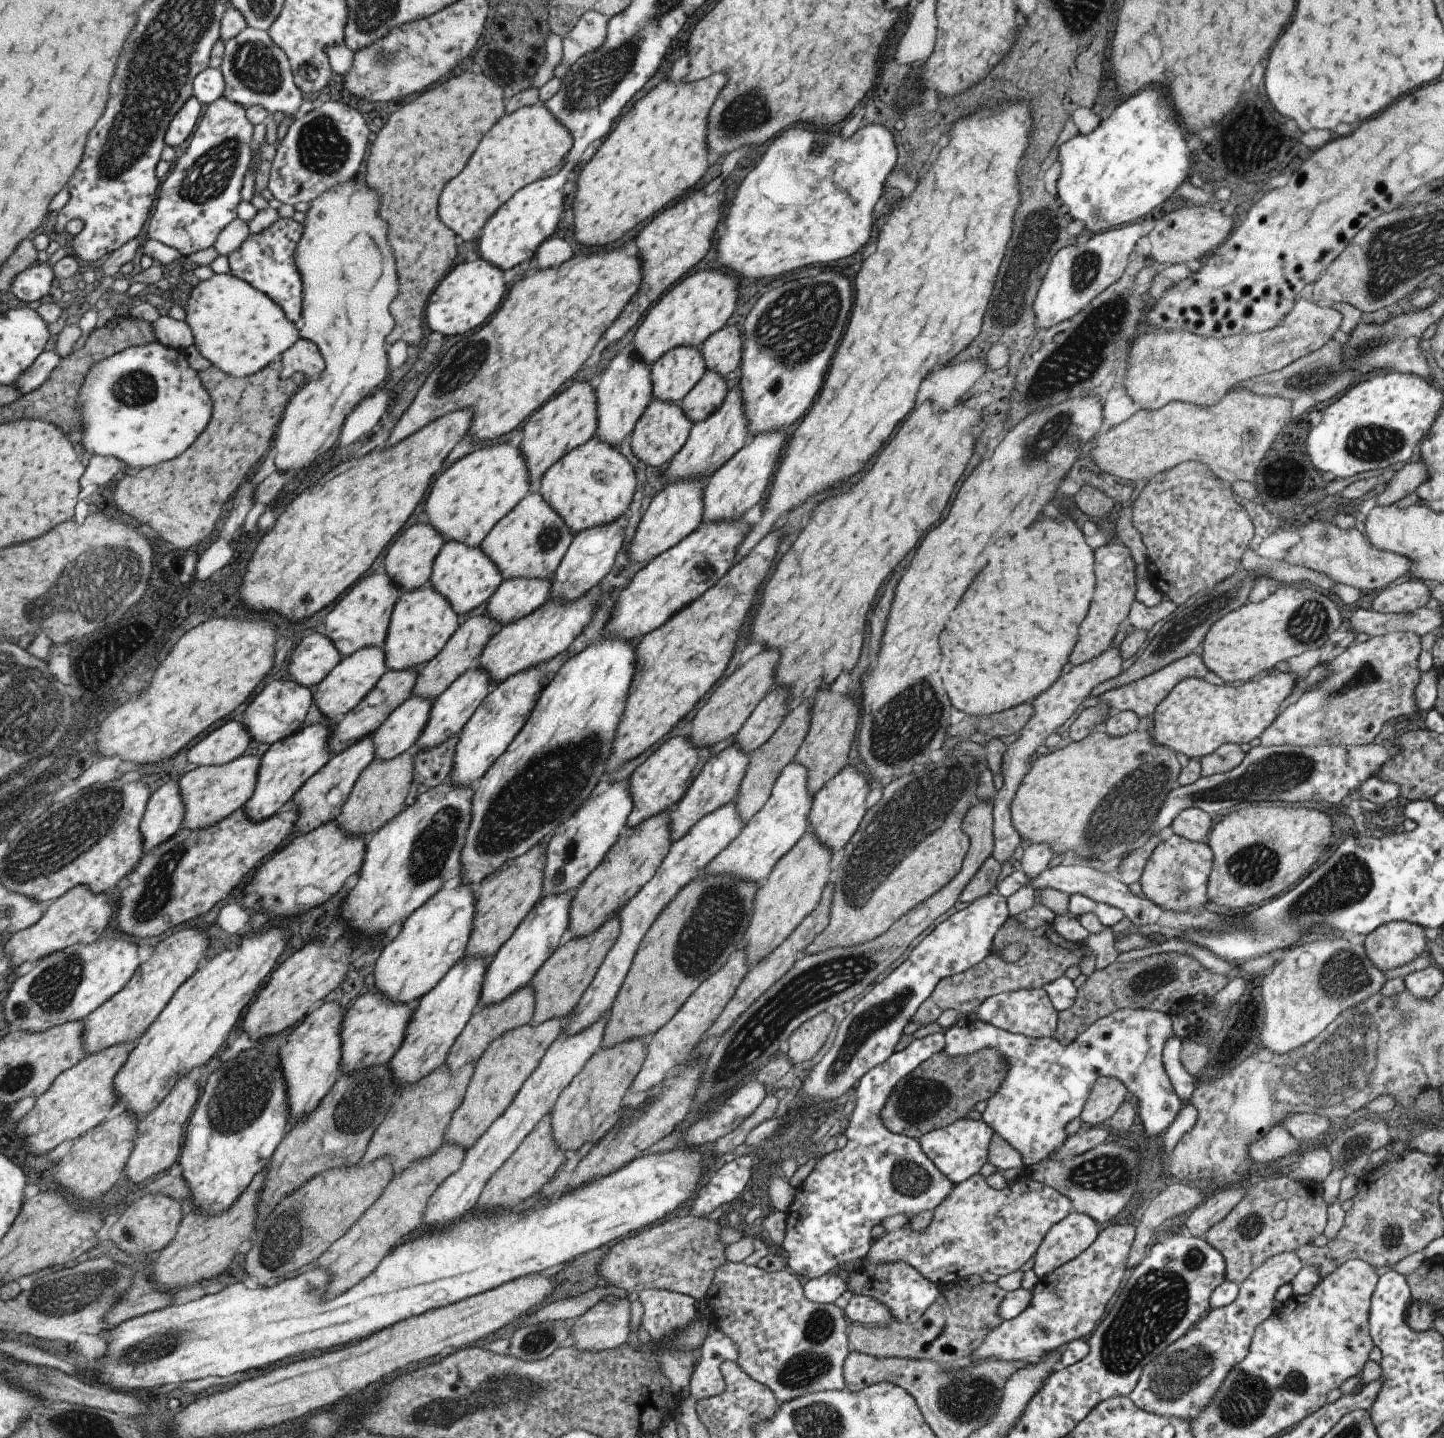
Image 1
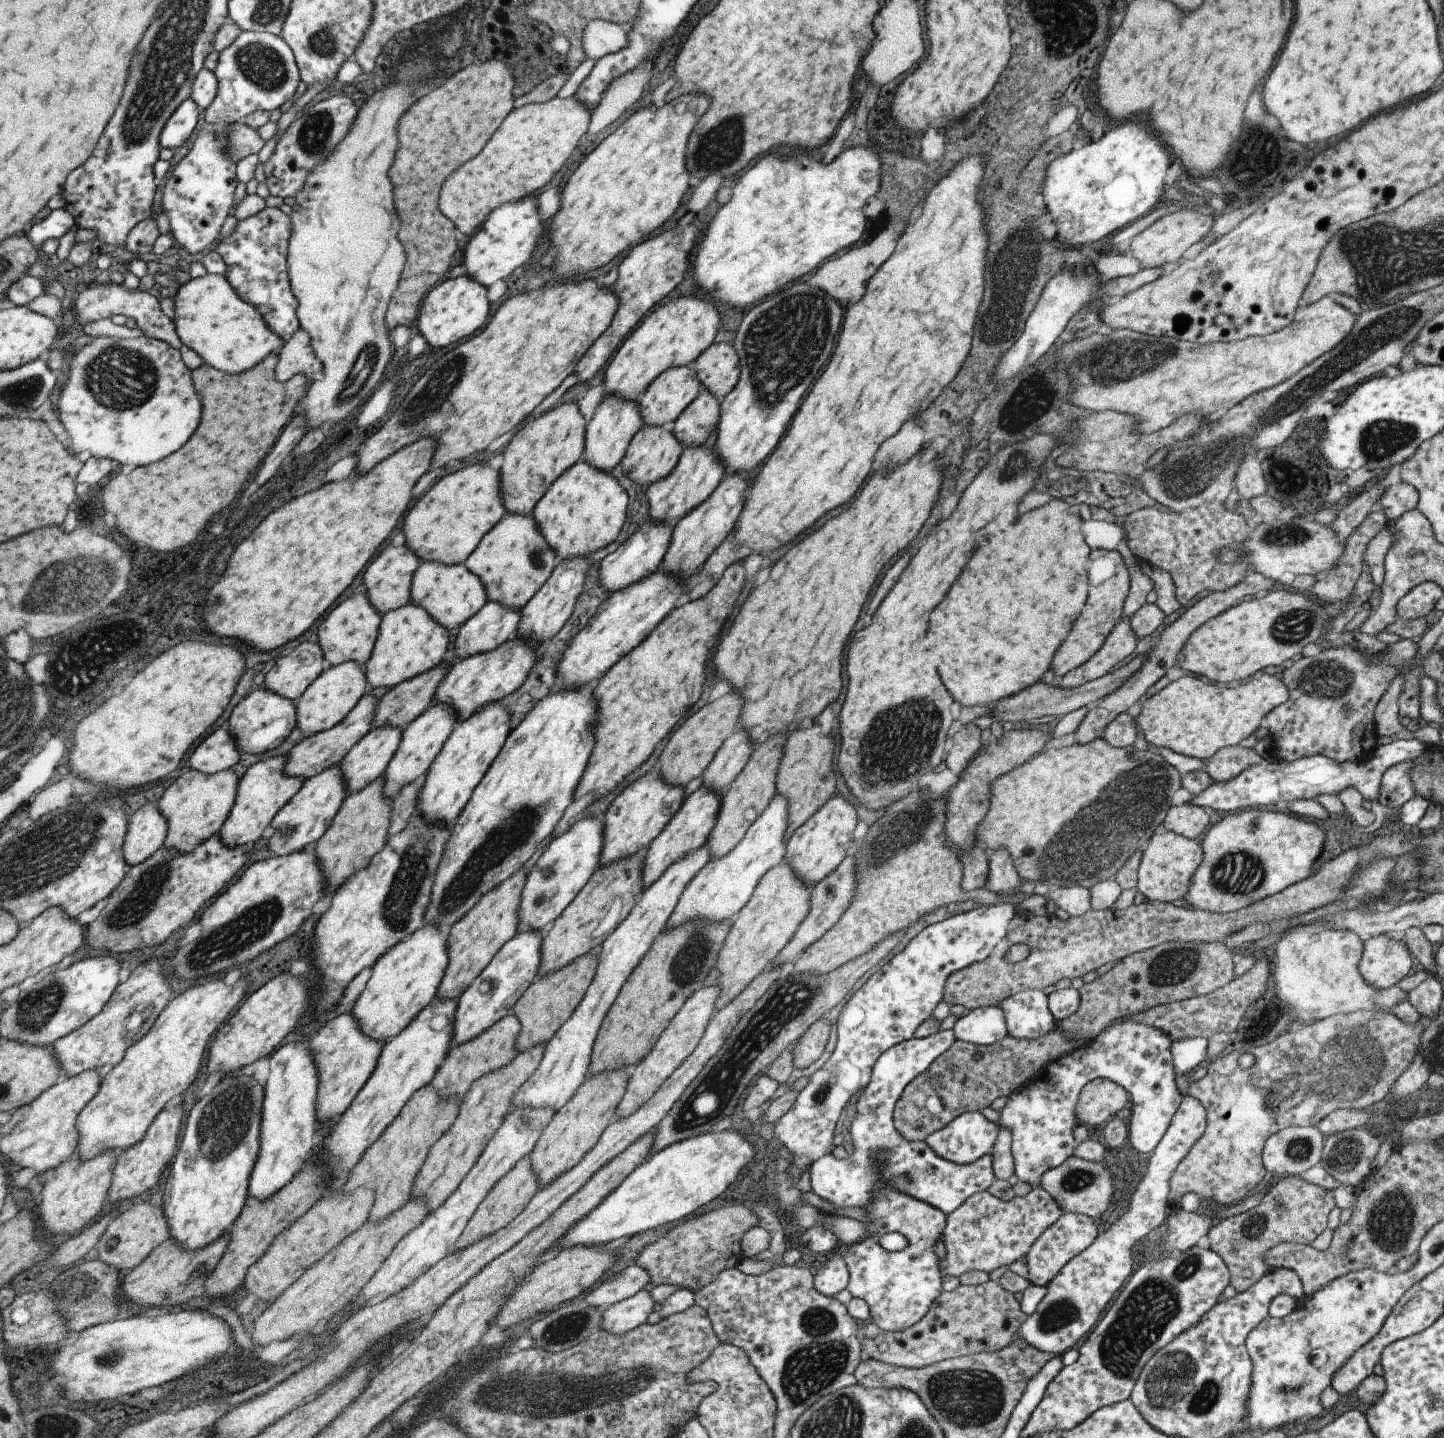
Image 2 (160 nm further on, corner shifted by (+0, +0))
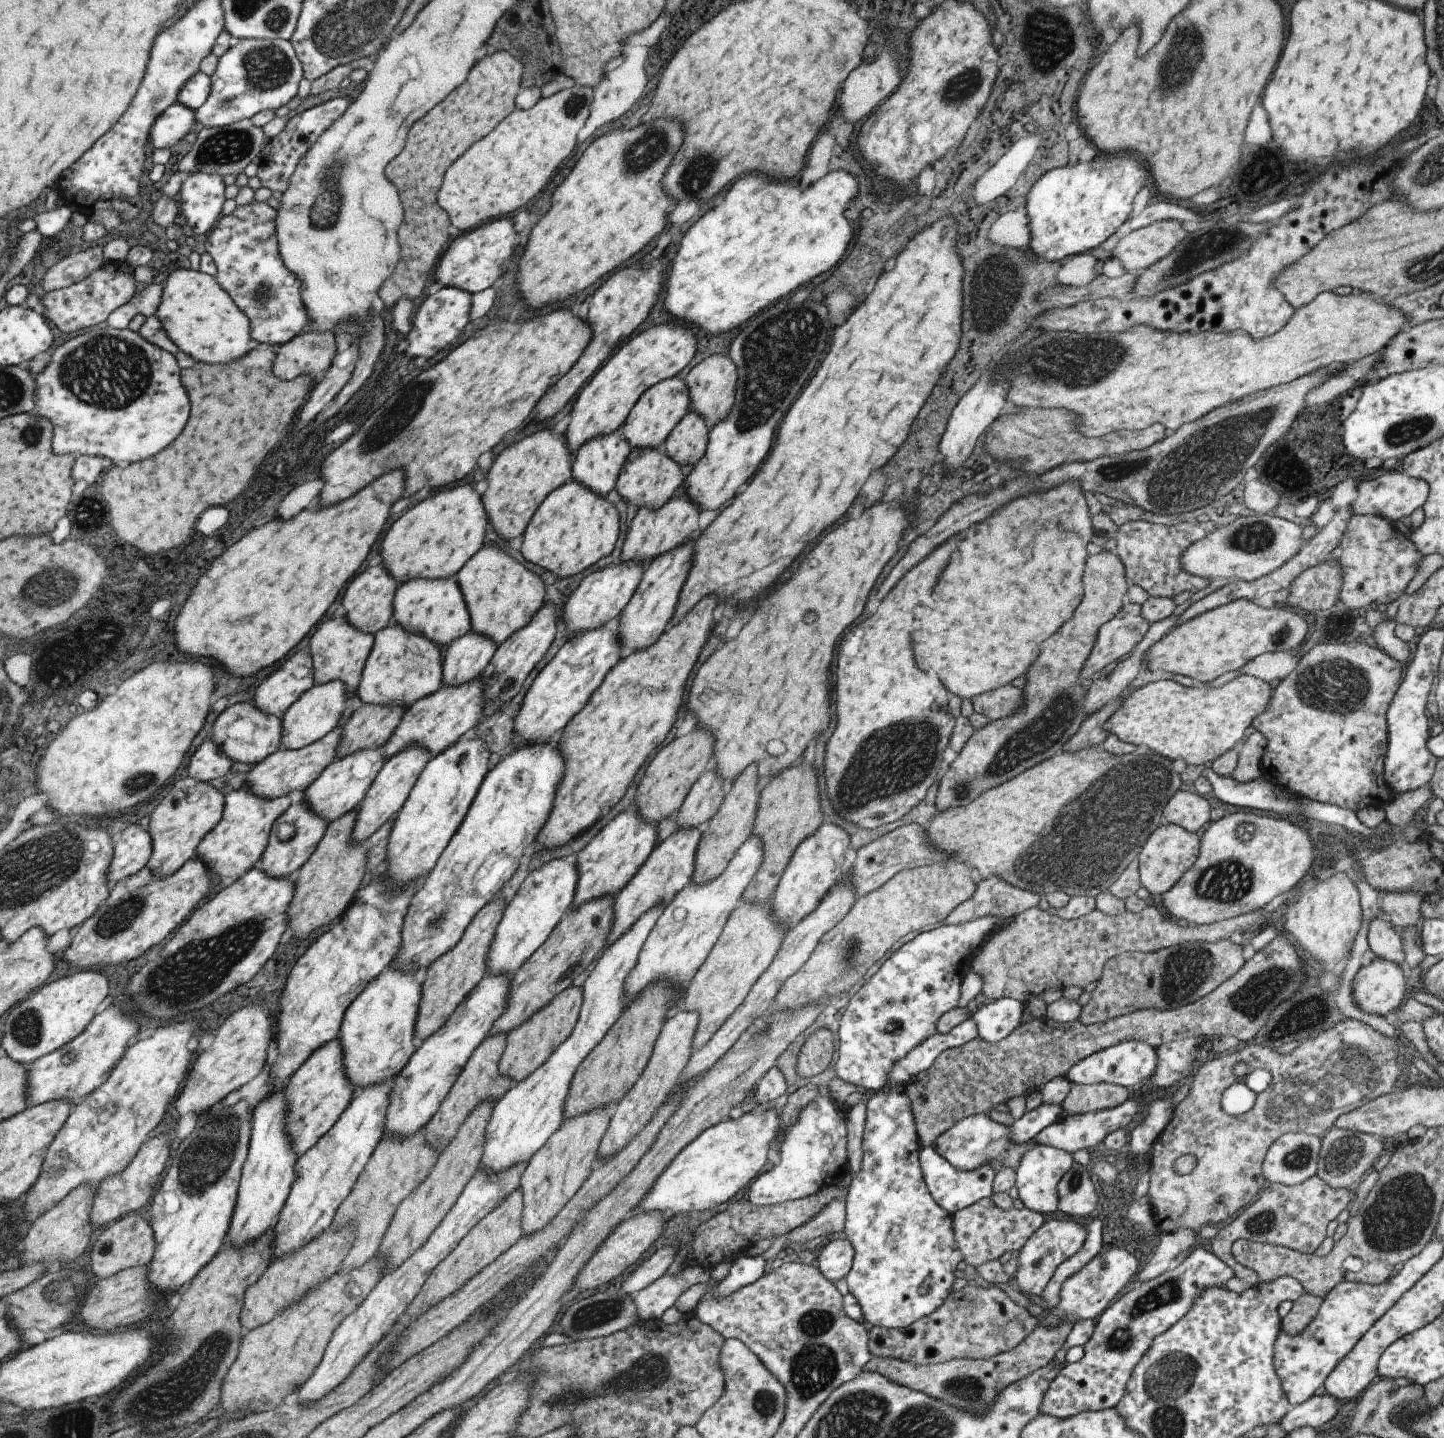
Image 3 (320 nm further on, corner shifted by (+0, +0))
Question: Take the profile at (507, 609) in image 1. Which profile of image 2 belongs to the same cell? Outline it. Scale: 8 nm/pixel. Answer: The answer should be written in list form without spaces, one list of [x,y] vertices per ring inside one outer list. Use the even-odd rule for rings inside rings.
[[[487,601],[457,628],[449,654],[461,660],[497,648],[515,638],[519,617],[519,609],[508,609],[495,601]]]

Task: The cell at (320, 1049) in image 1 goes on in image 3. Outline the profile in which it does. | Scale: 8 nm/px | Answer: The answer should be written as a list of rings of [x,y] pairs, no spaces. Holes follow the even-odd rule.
[[[287,1085],[278,1089],[268,1099],[265,1096],[255,1110],[252,1140],[248,1160],[244,1164],[239,1201],[226,1238],[226,1242],[235,1247],[254,1243],[269,1229],[274,1228],[297,1178],[296,1162],[299,1161],[299,1155],[296,1153],[295,1139],[288,1132],[291,1103],[287,1098]]]

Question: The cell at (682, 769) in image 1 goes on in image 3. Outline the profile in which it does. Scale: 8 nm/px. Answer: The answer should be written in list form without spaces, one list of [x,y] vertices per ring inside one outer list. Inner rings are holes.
[[[632,806],[614,816],[577,854],[577,880],[569,909],[608,895],[617,894],[633,878],[653,850],[658,823],[645,823]]]

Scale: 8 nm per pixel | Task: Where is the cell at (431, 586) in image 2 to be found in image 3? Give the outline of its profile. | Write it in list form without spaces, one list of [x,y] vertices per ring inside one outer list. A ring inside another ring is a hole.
[[[452,578],[439,580],[411,579],[397,586],[392,602],[392,623],[403,627],[409,634],[421,635],[433,644],[441,644],[441,646],[452,643],[470,630],[470,618],[464,598],[462,597],[460,587],[457,586],[457,583]]]

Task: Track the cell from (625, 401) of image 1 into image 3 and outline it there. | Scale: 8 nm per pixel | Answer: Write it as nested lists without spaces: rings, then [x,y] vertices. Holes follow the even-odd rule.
[[[619,431],[589,439],[577,449],[572,457],[570,476],[575,483],[579,483],[587,490],[593,491],[597,496],[605,499],[610,490],[614,489],[621,466],[623,466],[625,459],[631,452],[630,446]]]

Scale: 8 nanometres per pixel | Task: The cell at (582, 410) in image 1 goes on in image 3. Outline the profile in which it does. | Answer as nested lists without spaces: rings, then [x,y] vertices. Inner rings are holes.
[[[549,430],[535,432],[521,442],[505,448],[485,474],[487,488],[481,496],[481,504],[488,523],[495,534],[507,542],[521,536],[532,514],[543,499],[570,476],[572,456],[564,441],[564,434],[551,438]]]

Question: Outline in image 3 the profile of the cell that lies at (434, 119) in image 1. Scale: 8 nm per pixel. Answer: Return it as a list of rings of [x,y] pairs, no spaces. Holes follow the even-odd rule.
[[[495,52],[479,60],[461,86],[457,86],[447,98],[443,98],[409,128],[403,150],[385,166],[385,178],[395,184],[401,202],[409,206],[409,210],[403,210],[403,224],[397,230],[401,254],[397,270],[393,270],[391,278],[387,278],[379,290],[379,298],[385,306],[391,306],[401,294],[413,300],[428,284],[431,270],[434,270],[451,240],[447,232],[447,214],[435,206],[435,192],[439,190],[443,172],[457,156],[489,134],[515,108],[513,100],[521,91],[525,69],[524,60],[515,60],[507,52]]]

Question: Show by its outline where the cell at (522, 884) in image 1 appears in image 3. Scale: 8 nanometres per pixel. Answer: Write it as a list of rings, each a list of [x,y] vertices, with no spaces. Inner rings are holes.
[[[495,896],[475,916],[462,932],[461,938],[451,950],[436,958],[425,971],[425,979],[420,986],[420,997],[417,1005],[417,1016],[414,1022],[416,1043],[423,1042],[451,1016],[466,996],[475,988],[484,975],[484,960],[492,941],[494,930],[500,921],[505,908],[503,899]]]

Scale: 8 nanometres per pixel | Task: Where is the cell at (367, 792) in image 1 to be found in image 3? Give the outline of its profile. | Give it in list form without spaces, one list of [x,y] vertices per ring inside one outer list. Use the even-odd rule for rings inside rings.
[[[356,810],[349,811],[343,817],[339,817],[336,821],[327,824],[327,831],[321,837],[319,844],[315,848],[315,852],[309,857],[309,860],[296,873],[296,894],[292,898],[292,904],[288,906],[288,920],[291,925],[288,928],[292,931],[291,937],[295,941],[307,940],[311,932],[319,930],[319,928],[330,928],[331,922],[335,922],[337,918],[348,908],[351,898],[356,894],[359,883],[365,870],[367,870],[368,850],[361,845],[353,845],[350,834],[353,826],[355,826]]]

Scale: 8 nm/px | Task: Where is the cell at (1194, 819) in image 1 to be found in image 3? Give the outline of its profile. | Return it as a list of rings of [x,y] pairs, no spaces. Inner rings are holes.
[[[1177,790],[1163,807],[1162,817],[1187,832],[1195,833],[1209,821],[1209,804],[1205,798],[1187,790]]]

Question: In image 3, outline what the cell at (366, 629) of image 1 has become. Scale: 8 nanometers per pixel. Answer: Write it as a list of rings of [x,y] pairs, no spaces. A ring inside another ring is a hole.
[[[344,616],[323,622],[309,638],[309,648],[307,648],[312,659],[314,685],[325,684],[329,681],[342,681],[348,688],[347,698],[354,696],[373,643],[374,635],[357,630]]]

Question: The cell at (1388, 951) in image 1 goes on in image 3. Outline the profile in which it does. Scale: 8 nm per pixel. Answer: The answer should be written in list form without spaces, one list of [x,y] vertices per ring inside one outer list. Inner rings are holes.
[[[1375,959],[1368,966],[1359,967],[1352,979],[1351,1000],[1365,1014],[1378,1014],[1390,1020],[1405,994],[1406,968],[1385,959]]]

